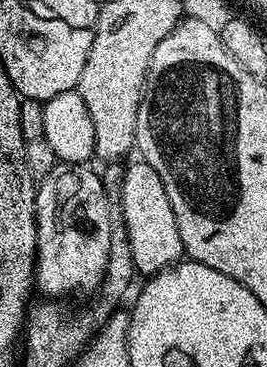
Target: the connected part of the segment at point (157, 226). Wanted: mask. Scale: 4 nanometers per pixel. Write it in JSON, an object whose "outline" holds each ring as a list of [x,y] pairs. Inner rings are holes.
{"outline":[[[140,159],[134,160],[134,165],[131,163],[125,165],[125,178],[123,179],[123,187],[121,188],[121,200],[119,202],[119,208],[121,208],[120,220],[125,226],[127,231],[127,239],[131,243],[131,255],[133,256],[133,267],[138,274],[145,273],[144,275],[152,275],[160,273],[162,269],[170,268],[182,260],[183,250],[181,247],[181,240],[179,239],[179,223],[175,223],[175,211],[171,207],[171,199],[167,199],[167,191],[163,187],[163,179],[159,179],[159,171],[155,171],[155,167],[151,167],[147,162]]]}

